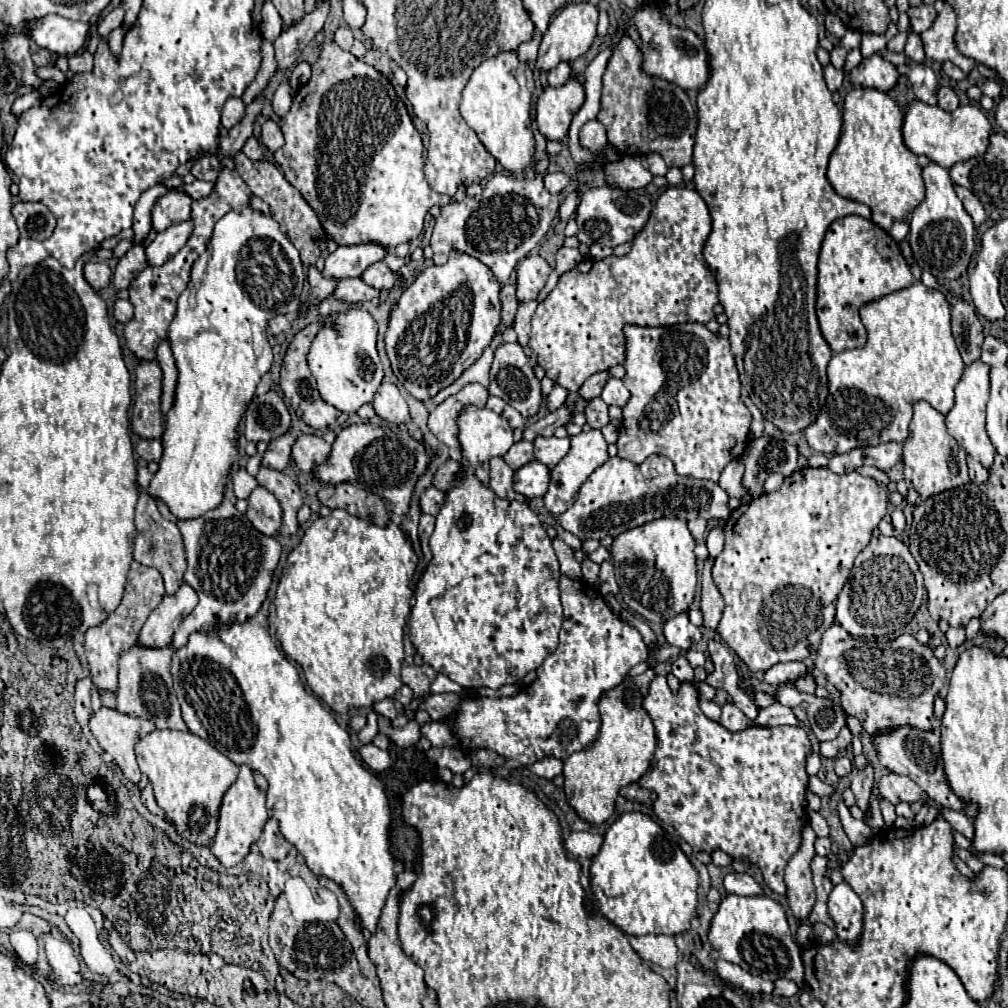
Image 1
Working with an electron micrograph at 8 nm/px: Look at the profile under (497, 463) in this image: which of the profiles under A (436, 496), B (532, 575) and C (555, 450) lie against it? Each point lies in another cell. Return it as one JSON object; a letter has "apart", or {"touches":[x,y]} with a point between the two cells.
{"A":"apart","B":{"touches":[495,493]},"C":"apart"}

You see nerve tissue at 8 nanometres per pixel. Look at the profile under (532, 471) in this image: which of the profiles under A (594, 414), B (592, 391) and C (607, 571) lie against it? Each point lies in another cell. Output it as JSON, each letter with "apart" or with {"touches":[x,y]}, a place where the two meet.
{"A":"apart","B":"apart","C":"apart"}

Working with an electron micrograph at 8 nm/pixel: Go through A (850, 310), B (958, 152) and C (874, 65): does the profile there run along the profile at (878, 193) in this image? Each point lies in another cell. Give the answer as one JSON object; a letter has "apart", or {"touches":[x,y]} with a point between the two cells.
{"A":{"touches":[877,225]},"B":{"touches":[903,137]},"C":{"touches":[871,88]}}

